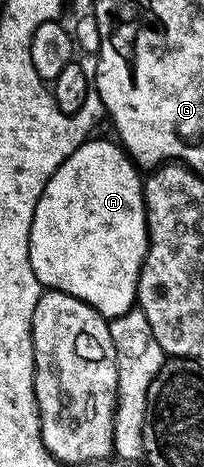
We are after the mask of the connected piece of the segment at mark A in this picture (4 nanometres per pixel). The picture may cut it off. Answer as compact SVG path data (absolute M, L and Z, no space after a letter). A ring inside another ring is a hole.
M95 139L84 141L74 151L74 155L67 157L58 167L58 171L54 171L54 175L50 175L50 179L38 199L38 207L34 207L34 219L30 227L30 255L28 256L30 267L34 267L34 275L38 275L41 286L45 290L77 297L80 301L85 301L87 305L93 305L105 319L122 315L137 304L136 288L140 282L140 272L144 266L144 256L148 250L148 220L144 210L142 173L136 162L124 152L123 145L115 140L112 141L95 141Z

